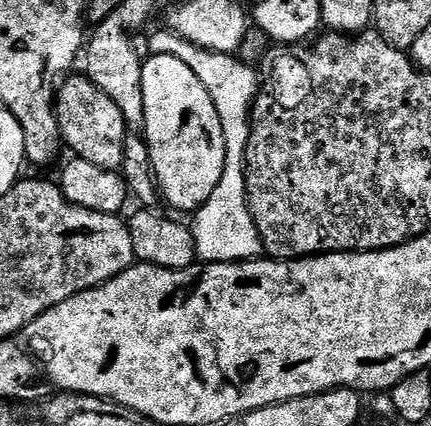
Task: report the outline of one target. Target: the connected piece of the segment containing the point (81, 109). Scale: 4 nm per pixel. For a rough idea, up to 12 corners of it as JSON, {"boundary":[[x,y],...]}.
{"boundary":[[66,76],[57,122],[73,157],[120,170],[123,113],[88,77]]}

